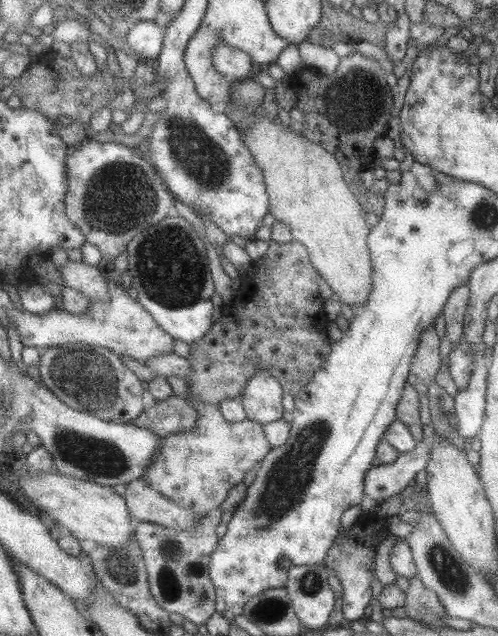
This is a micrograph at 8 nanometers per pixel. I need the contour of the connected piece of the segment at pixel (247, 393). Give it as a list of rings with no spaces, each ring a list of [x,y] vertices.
[[[263,370],[249,379],[248,386],[239,399],[245,407],[247,419],[264,426],[283,417],[283,393],[279,381]]]

